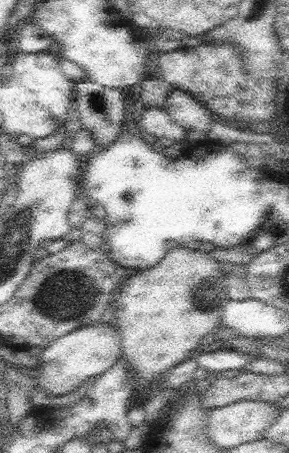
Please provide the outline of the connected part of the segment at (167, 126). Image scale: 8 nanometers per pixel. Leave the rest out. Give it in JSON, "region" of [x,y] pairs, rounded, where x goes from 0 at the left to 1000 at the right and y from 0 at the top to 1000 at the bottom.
{"region":[[[533,236],[505,241],[478,280],[540,302],[547,311],[567,302],[588,307],[595,316],[644,316],[644,289],[616,272],[602,272],[581,245],[567,241],[533,241]]]}

